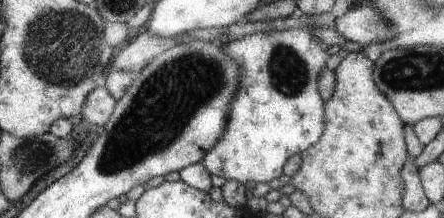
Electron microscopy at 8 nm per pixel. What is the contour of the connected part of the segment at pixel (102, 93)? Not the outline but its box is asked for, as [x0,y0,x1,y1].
[80,87,118,127]

